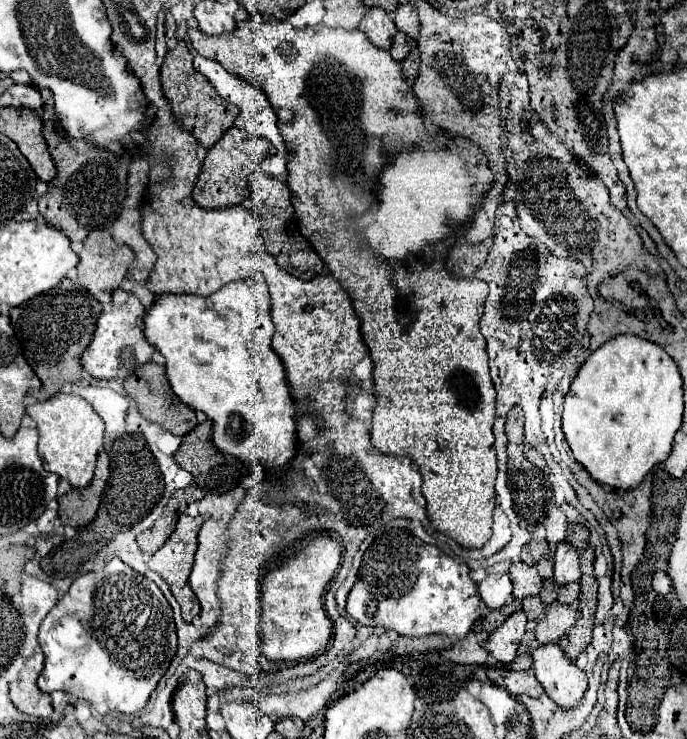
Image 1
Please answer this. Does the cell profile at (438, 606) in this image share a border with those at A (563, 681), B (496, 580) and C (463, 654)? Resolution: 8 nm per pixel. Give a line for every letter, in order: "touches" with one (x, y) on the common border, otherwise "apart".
A: apart
B: touches (483, 601)
C: touches (464, 636)

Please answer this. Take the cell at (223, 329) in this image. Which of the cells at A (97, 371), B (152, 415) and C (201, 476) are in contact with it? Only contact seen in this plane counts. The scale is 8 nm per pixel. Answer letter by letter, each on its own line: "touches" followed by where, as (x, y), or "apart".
A: touches (144, 334)
B: touches (174, 392)
C: touches (220, 449)

